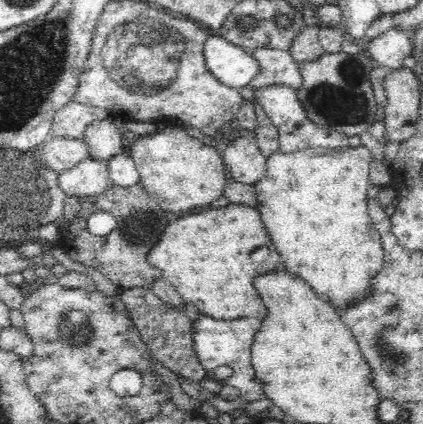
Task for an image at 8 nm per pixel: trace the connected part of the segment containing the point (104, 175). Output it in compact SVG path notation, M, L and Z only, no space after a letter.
M84 160L70 170L58 173L58 186L71 197L104 194L108 188L108 164L100 160Z

